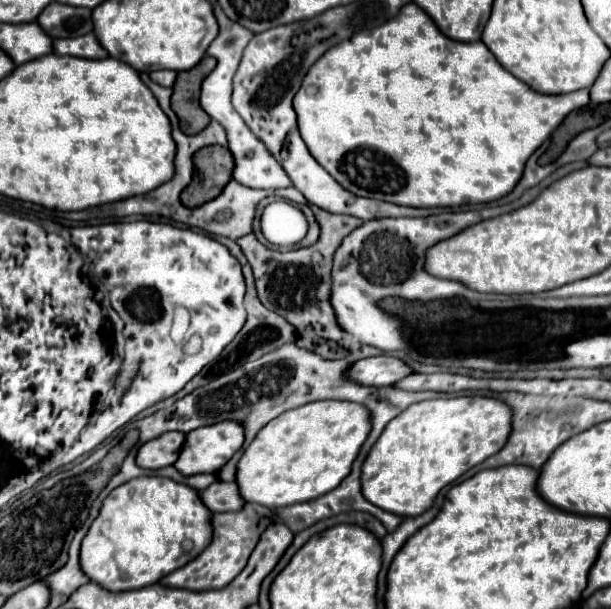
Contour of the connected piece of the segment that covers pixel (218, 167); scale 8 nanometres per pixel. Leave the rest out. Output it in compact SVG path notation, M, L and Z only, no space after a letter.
M213 145L203 147L193 155L195 173L189 187L181 193L181 203L185 207L199 207L215 199L223 187L231 181L233 157L227 147Z

